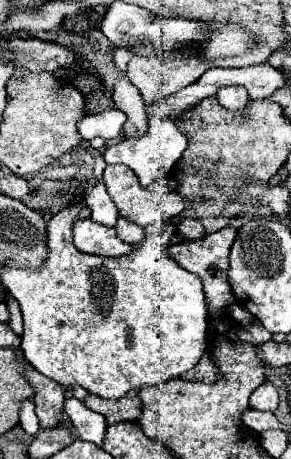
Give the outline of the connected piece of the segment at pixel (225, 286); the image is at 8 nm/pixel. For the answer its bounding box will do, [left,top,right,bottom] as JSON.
[169,226,237,318]

